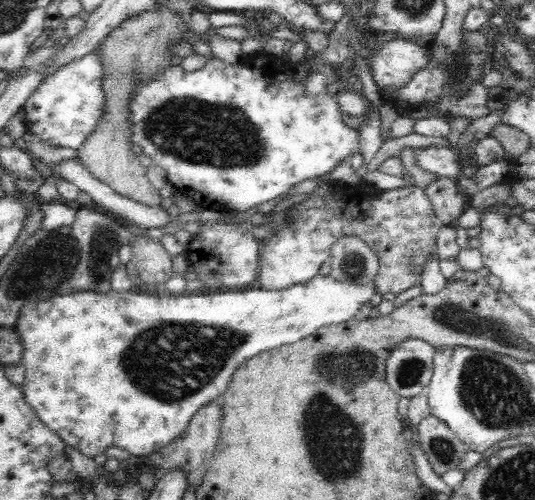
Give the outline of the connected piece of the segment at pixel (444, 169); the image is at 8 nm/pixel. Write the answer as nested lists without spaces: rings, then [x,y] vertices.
[[[431,146],[430,148],[414,149],[419,166],[430,173],[443,178],[455,179],[462,175],[463,165],[461,157],[444,146]]]

